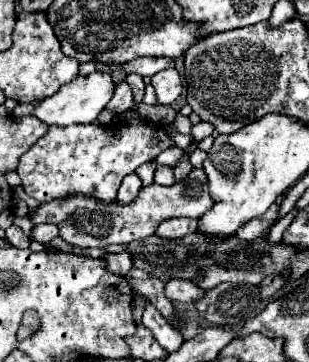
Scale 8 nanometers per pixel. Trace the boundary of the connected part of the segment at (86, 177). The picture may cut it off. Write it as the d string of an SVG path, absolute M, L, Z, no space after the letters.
M98 122L92 124L72 124L72 128L48 128L48 132L20 158L18 164L18 176L22 178L22 188L28 196L36 198L38 202L50 202L54 198L62 200L68 196L92 196L102 202L114 202L116 192L122 184L122 178L128 174L134 174L136 168L148 160L154 160L160 152L166 148L172 148L174 140L170 134L154 124L154 122L144 122L140 126L102 126Z

